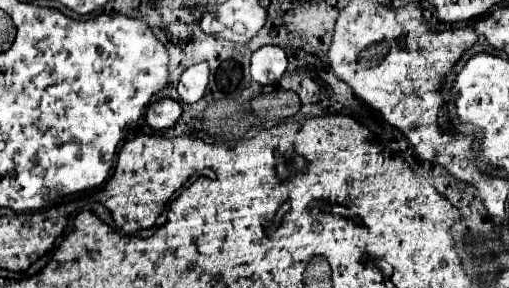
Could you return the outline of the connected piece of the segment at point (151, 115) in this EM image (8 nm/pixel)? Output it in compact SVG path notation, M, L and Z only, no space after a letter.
M163 98L147 108L145 118L151 128L161 130L161 128L171 128L179 120L179 116L181 116L181 104L171 98Z

